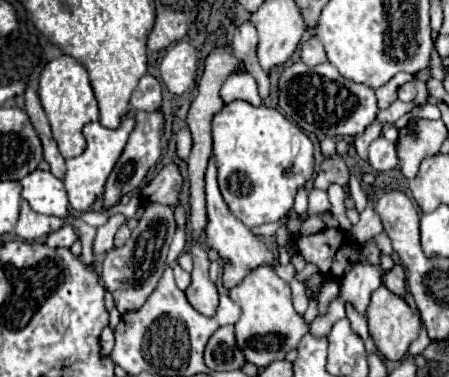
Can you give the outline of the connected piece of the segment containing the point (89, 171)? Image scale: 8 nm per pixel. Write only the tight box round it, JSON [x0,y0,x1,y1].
[63,112,135,212]

